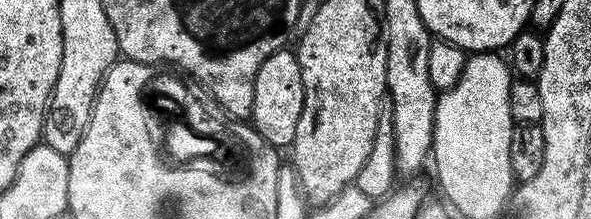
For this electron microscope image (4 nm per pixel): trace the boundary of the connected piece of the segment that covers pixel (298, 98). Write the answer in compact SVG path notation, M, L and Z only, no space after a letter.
M285 48L274 52L274 56L266 56L266 60L258 68L258 76L254 80L254 108L250 119L251 129L262 136L262 140L277 148L291 147L294 132L298 132L298 120L302 116L304 89L302 88L302 68L298 64L295 53Z

